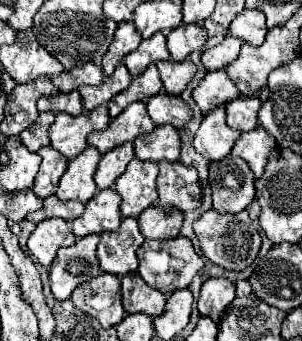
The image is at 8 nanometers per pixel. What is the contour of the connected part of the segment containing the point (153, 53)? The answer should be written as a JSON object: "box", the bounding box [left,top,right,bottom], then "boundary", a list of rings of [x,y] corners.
{"box":[123,33,169,77],"boundary":[[[155,33],[151,39],[145,39],[133,53],[129,53],[123,63],[127,65],[129,73],[133,77],[141,75],[151,63],[169,59],[169,51],[165,45],[165,35],[163,33]]]}

